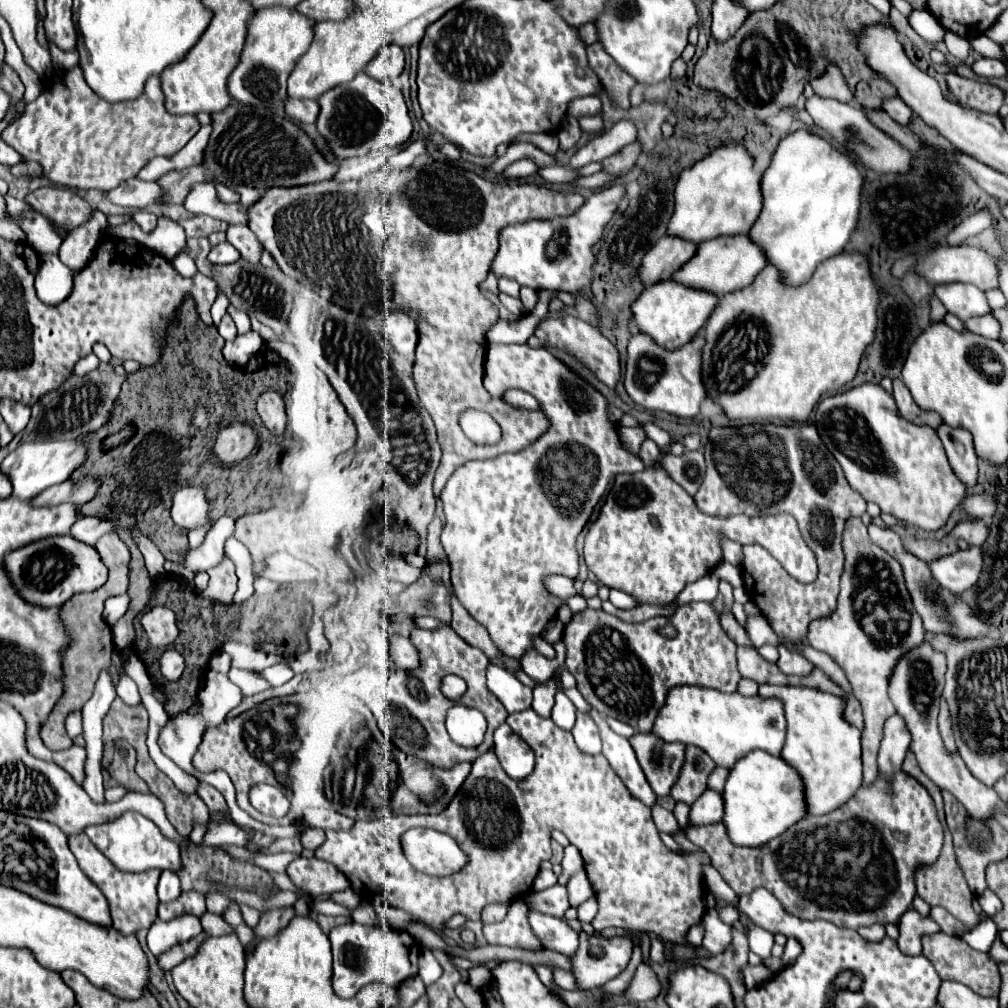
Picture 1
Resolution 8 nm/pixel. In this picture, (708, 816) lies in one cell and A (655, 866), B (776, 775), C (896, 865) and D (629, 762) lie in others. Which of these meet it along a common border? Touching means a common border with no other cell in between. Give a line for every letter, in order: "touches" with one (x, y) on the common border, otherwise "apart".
A: apart
B: touches (723, 806)
C: touches (704, 824)
D: apart

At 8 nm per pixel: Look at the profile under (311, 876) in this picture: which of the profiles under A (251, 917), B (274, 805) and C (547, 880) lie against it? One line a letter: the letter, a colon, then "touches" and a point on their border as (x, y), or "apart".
A: apart
B: apart
C: apart

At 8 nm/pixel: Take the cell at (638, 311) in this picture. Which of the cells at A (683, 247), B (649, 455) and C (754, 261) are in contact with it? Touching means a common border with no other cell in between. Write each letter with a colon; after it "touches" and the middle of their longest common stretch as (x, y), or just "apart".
A: touches (657, 282)
B: apart
C: touches (694, 287)

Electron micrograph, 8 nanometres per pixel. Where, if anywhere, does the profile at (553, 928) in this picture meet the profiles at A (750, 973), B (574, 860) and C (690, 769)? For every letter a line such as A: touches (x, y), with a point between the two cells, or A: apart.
A: apart
B: apart
C: apart

